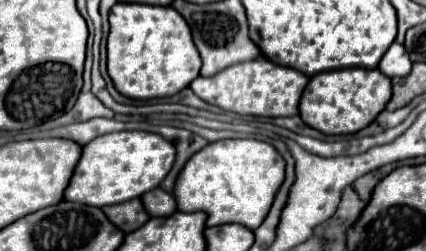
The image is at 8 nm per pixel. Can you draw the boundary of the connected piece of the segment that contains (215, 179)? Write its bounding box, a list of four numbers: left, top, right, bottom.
[175,139,285,229]

